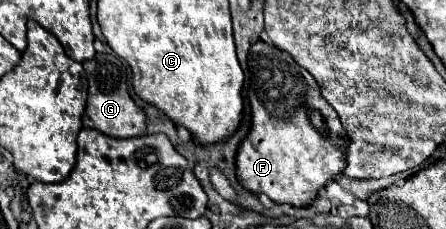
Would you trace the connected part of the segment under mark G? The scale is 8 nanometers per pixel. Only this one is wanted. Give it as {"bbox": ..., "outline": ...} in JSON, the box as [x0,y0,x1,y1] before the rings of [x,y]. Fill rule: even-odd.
{"bbox":[82,54,145,138],"outline":[[[95,54],[91,60],[83,62],[87,76],[87,108],[82,116],[84,128],[93,128],[113,136],[113,138],[135,138],[145,134],[145,114],[131,100],[127,82],[131,78],[131,68],[117,54]]]}

